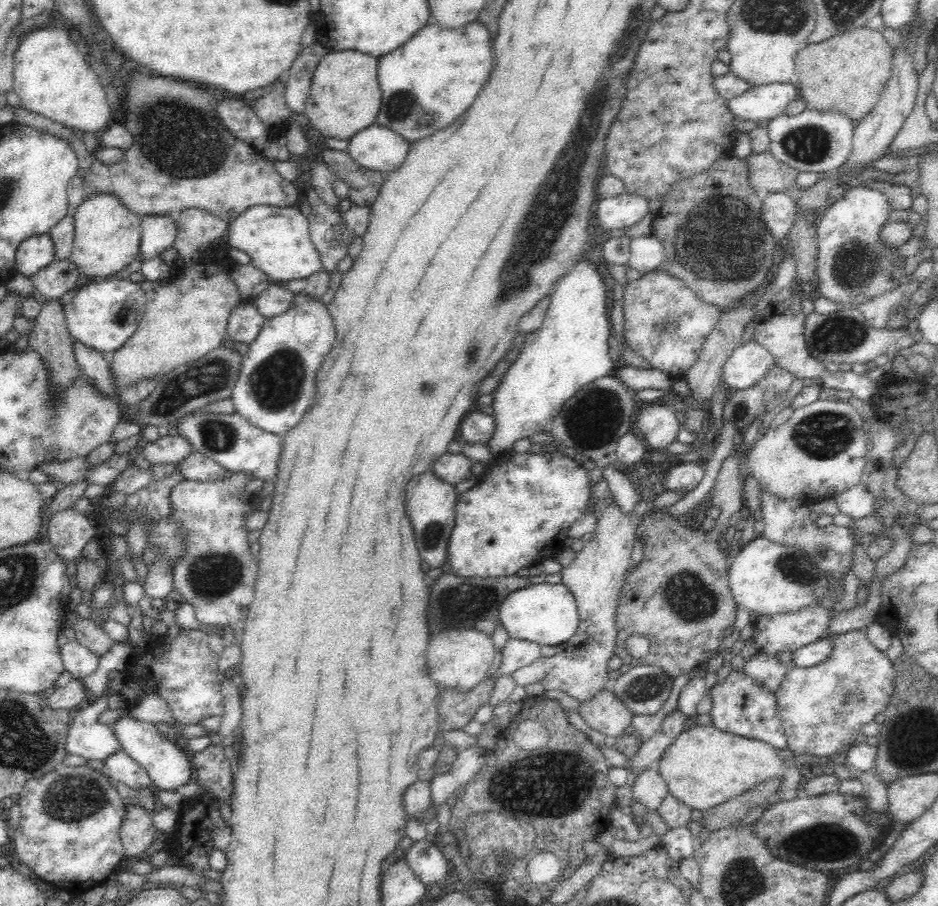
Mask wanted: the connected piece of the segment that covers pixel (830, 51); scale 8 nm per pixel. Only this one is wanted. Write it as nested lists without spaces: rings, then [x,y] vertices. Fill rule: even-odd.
[[[858,27],[852,31],[830,37],[821,43],[810,43],[806,48],[797,52],[794,64],[798,98],[804,101],[806,109],[822,113],[838,111],[838,113],[846,115],[852,122],[858,123],[876,106],[888,79],[891,77],[892,47],[878,29]]]

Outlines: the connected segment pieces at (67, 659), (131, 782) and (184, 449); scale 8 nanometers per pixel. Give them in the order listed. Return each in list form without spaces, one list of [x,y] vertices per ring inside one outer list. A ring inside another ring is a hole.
[[[77,640],[67,641],[59,647],[64,671],[72,675],[72,679],[83,680],[92,674],[98,666],[99,656]]]
[[[122,750],[111,753],[104,761],[106,773],[130,788],[146,788],[151,782],[146,769],[140,767]]]
[[[177,434],[176,436],[160,436],[156,441],[146,443],[146,445],[141,448],[140,454],[144,460],[148,460],[150,466],[154,466],[157,464],[176,464],[192,451],[192,445],[188,443],[188,440],[182,437],[182,435]]]

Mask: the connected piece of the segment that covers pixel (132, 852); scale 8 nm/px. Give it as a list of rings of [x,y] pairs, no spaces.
[[[126,804],[125,809],[126,815],[119,829],[123,849],[126,857],[138,857],[152,844],[157,833],[153,826],[153,814],[134,804]]]

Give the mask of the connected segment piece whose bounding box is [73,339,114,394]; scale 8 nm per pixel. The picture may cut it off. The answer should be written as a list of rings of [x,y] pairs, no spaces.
[[[75,339],[73,340],[73,352],[84,376],[92,378],[94,384],[102,392],[114,394],[114,381],[112,381],[114,377],[110,375],[110,367],[108,367],[108,362],[102,357],[102,354]]]

